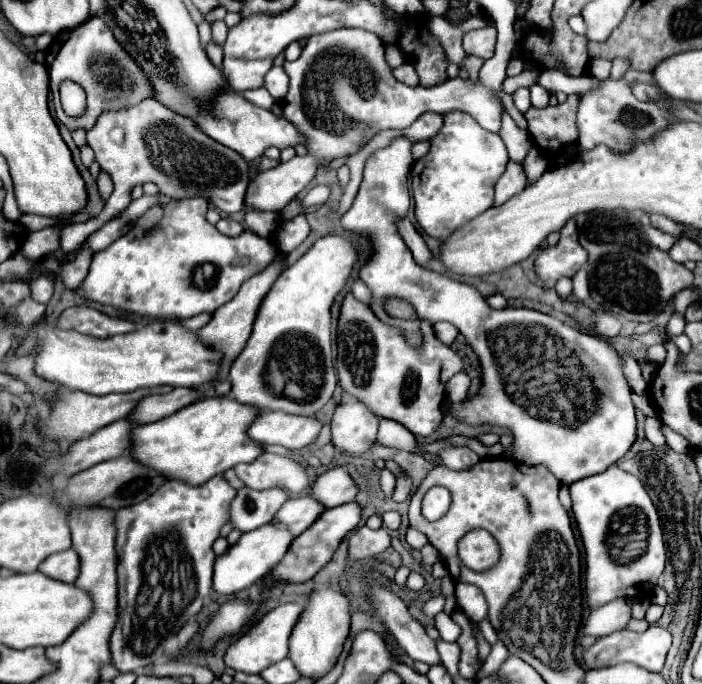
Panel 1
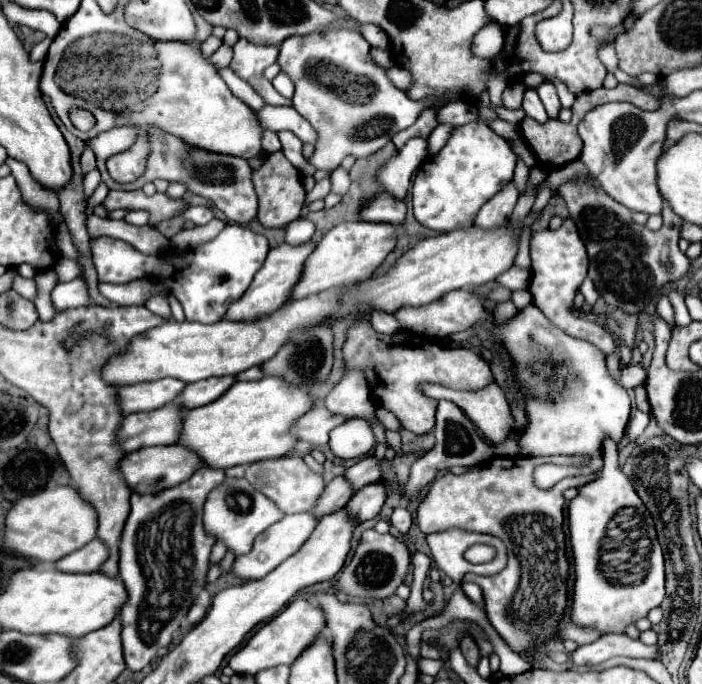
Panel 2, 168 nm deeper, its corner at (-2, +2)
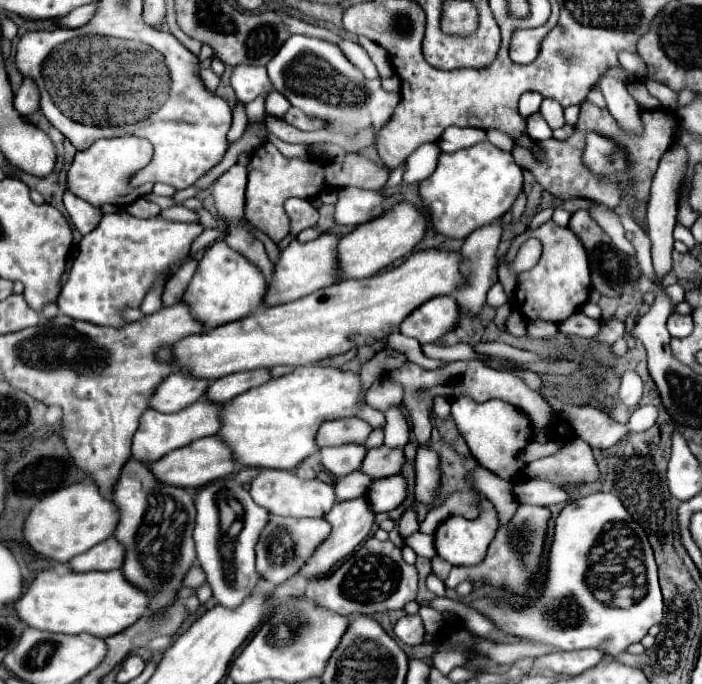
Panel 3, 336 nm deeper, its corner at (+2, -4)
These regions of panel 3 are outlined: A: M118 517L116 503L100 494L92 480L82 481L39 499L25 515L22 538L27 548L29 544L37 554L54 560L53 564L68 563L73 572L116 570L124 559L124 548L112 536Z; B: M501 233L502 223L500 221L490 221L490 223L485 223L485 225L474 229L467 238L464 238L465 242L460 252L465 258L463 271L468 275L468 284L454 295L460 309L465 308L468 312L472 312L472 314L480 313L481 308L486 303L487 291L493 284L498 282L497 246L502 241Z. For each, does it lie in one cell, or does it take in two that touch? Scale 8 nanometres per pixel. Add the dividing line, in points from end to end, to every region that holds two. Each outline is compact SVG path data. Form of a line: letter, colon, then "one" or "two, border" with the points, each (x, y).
A: two, border (111, 536), (109, 535), (85, 551), (78, 553), (67, 562)
B: one

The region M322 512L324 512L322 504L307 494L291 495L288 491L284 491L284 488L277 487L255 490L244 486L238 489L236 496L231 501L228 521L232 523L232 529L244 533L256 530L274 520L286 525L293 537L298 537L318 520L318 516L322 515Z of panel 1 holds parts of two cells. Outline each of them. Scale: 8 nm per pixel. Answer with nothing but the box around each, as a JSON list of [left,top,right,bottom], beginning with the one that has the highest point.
[[228,486,290,533],[274,494,324,537]]

